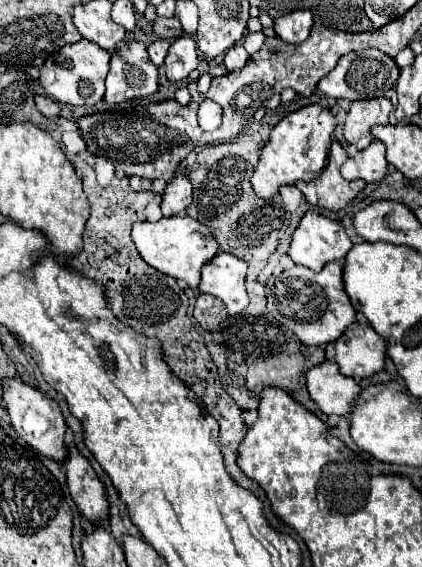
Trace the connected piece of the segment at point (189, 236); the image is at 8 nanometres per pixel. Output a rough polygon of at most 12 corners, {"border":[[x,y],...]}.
{"border":[[188,214],[136,222],[132,240],[156,270],[198,290],[218,254]]}

